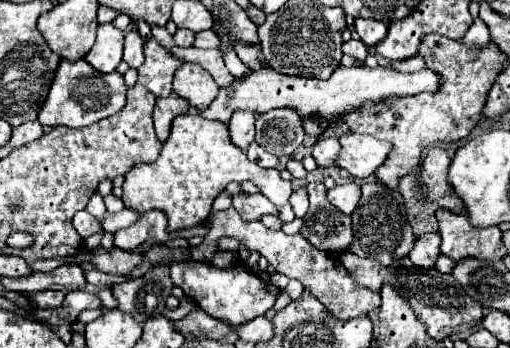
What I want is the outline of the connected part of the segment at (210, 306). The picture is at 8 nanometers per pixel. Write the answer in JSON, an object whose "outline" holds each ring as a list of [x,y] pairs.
{"outline":[[[174,262],[170,266],[172,282],[184,290],[184,294],[196,302],[208,316],[220,318],[232,326],[246,324],[256,316],[262,316],[270,310],[280,294],[276,286],[262,280],[254,272],[250,272],[244,264],[232,264],[228,268],[216,268],[210,262]]]}

